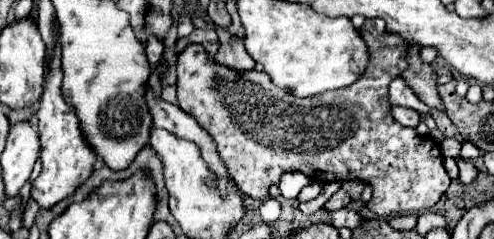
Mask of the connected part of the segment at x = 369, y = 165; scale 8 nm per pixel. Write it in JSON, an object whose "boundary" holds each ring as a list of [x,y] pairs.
{"boundary":[[[367,19],[361,27],[361,35],[369,47],[369,67],[367,73],[347,89],[327,91],[323,95],[297,99],[291,93],[273,85],[267,73],[235,71],[229,67],[219,67],[205,53],[201,45],[189,45],[177,59],[177,97],[179,107],[189,113],[215,141],[217,153],[225,163],[229,177],[237,187],[255,201],[269,199],[269,187],[279,185],[285,171],[301,171],[311,181],[347,181],[361,179],[373,187],[373,197],[367,207],[377,217],[393,217],[407,213],[419,213],[433,207],[449,187],[449,177],[443,167],[441,147],[429,137],[419,137],[415,129],[407,129],[391,117],[391,107],[387,103],[389,83],[407,69],[407,49],[409,41],[397,33],[389,33],[383,19]]]}

